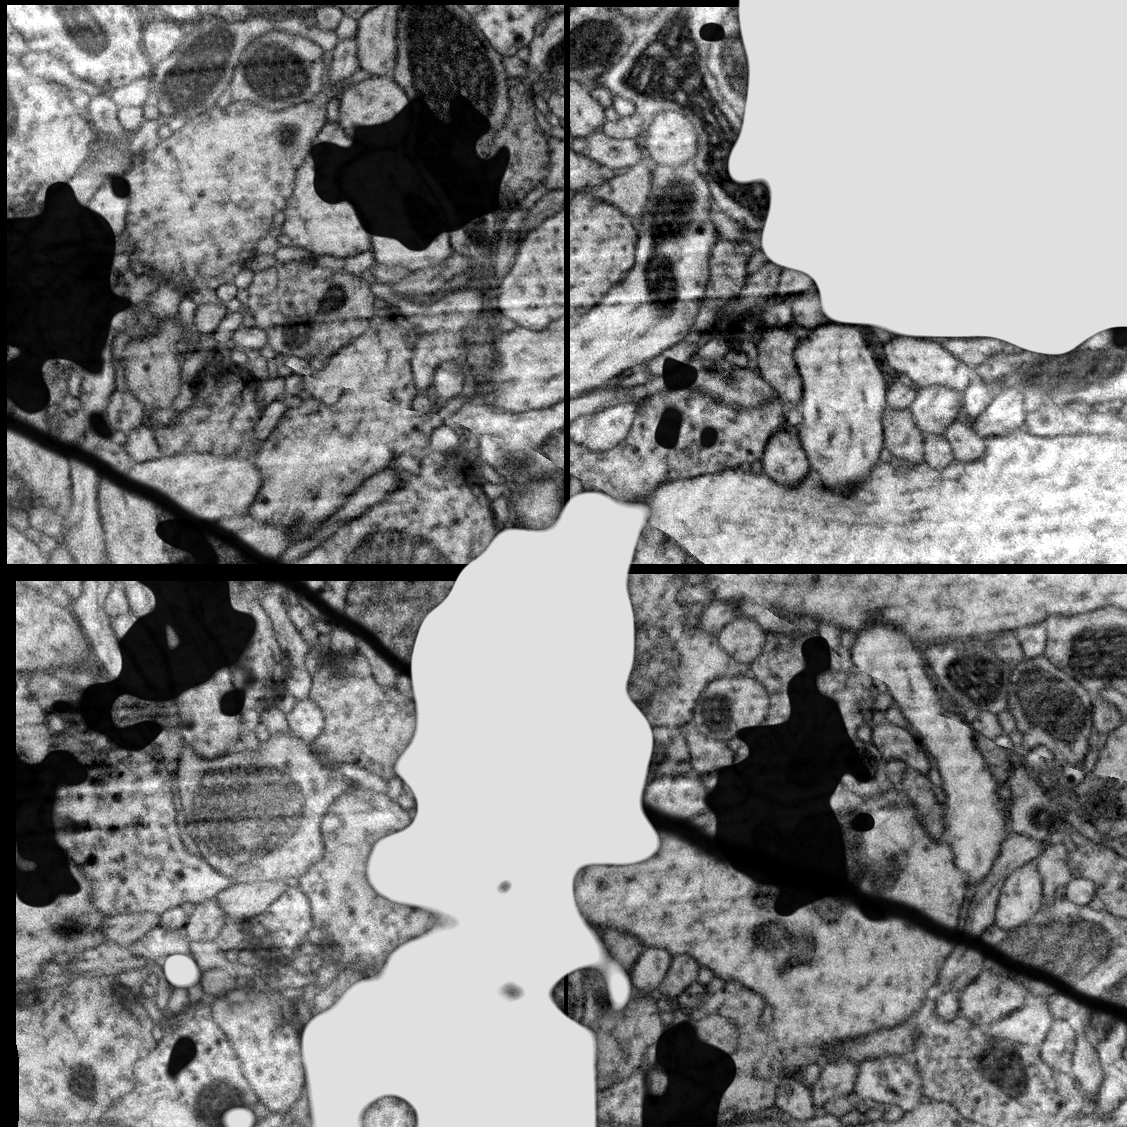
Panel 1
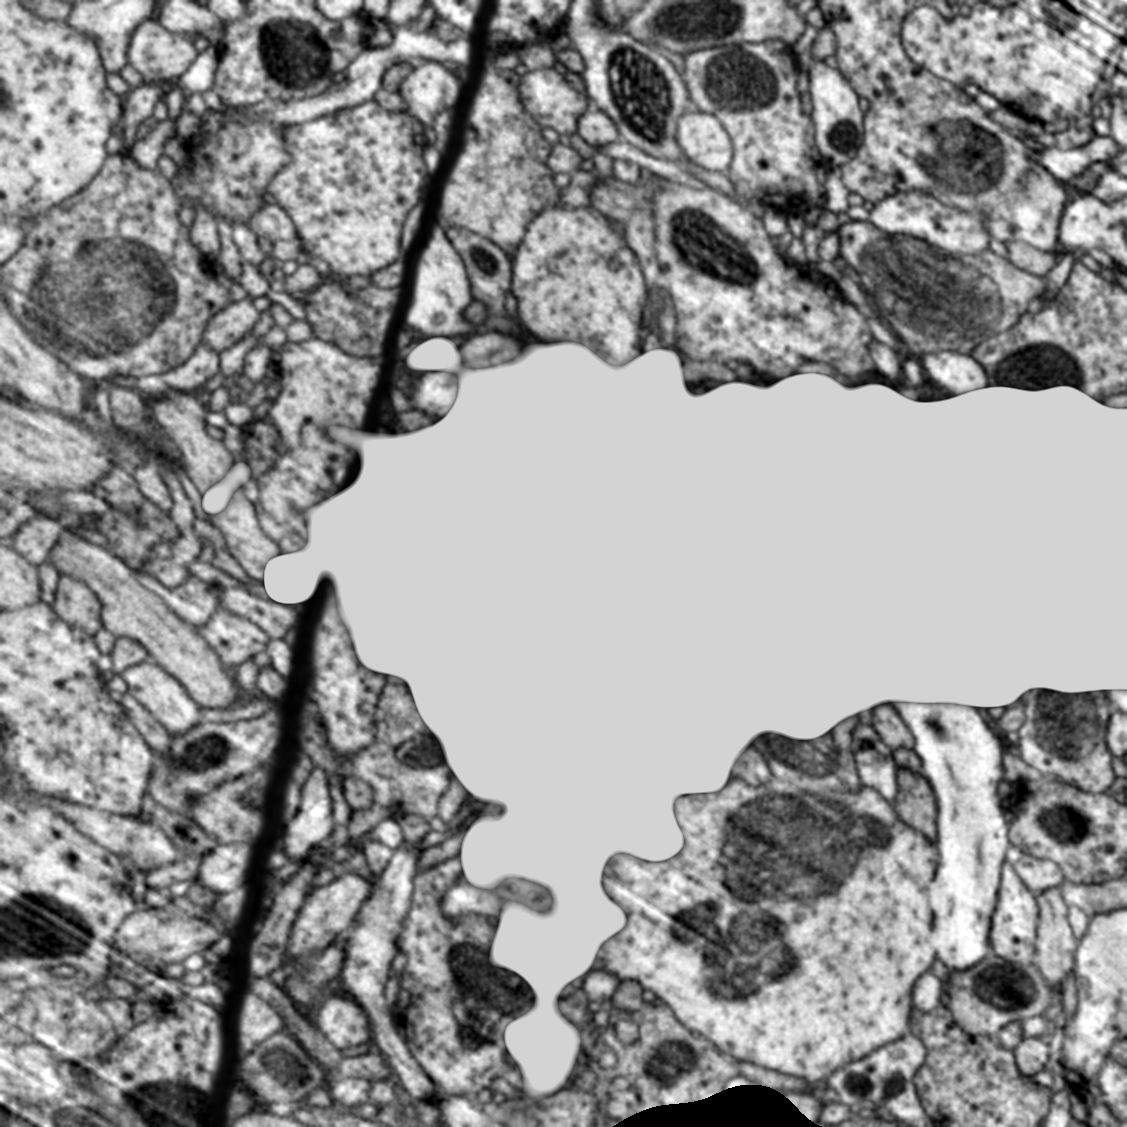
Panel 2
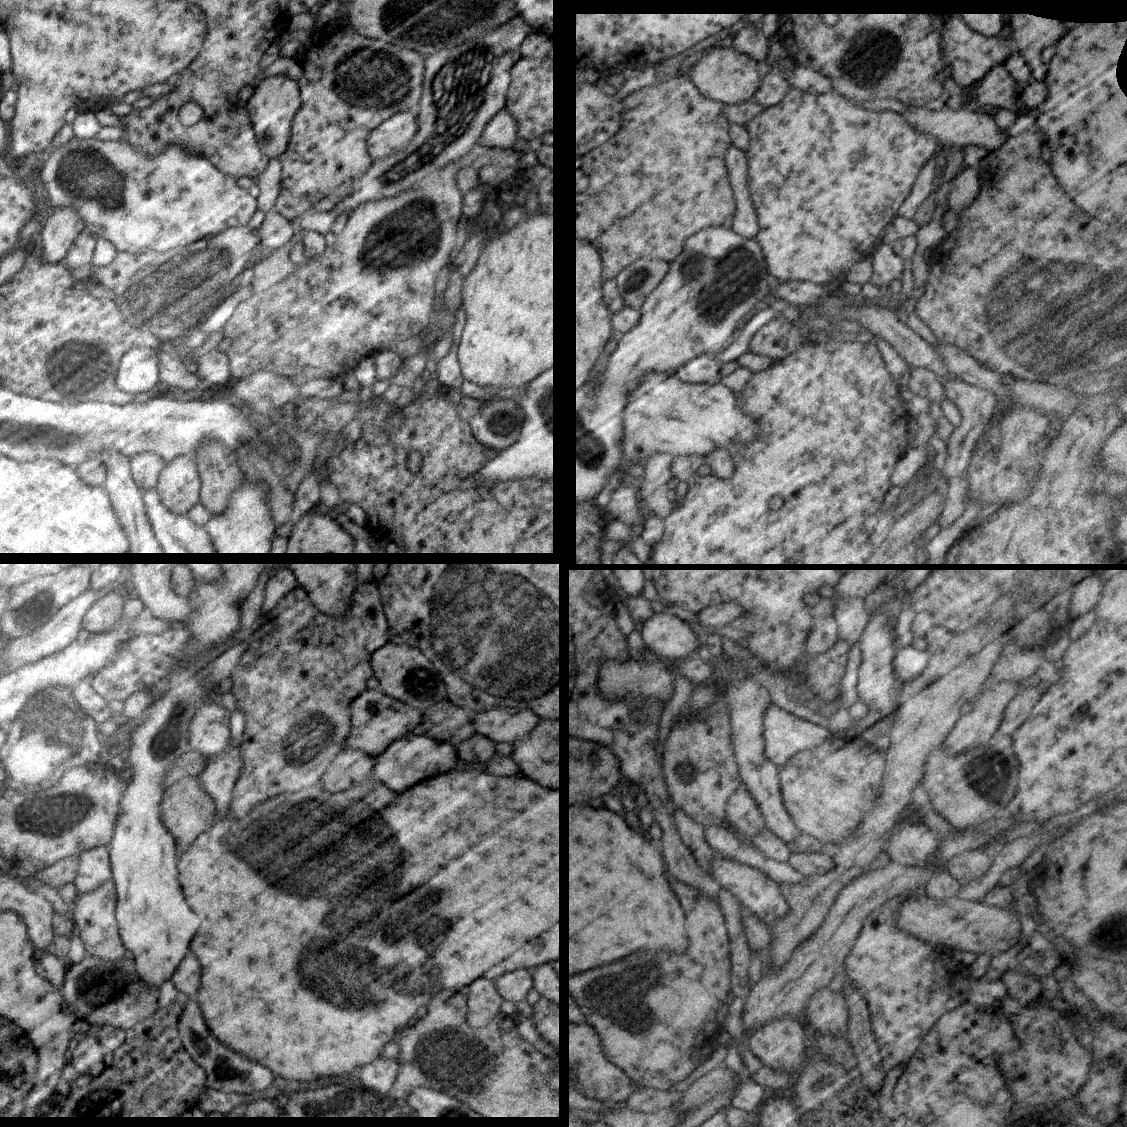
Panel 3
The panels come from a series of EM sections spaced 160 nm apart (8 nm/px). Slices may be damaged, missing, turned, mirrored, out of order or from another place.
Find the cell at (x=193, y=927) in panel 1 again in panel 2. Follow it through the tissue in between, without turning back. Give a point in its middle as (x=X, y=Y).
(x=227, y=869)

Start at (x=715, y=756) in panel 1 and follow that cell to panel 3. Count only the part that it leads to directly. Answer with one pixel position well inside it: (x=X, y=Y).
(x=377, y=719)

